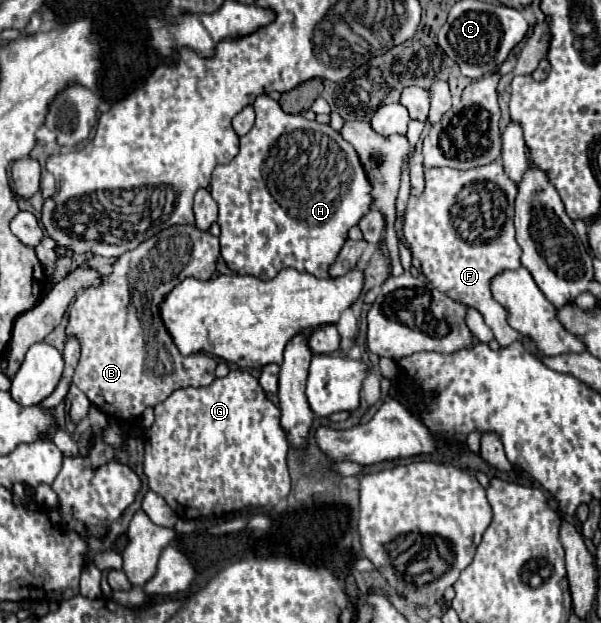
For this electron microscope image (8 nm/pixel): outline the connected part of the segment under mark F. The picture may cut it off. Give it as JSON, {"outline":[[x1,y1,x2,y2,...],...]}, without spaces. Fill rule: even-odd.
{"outline":[[500,160,486,166,470,168,466,172,452,168,432,168,424,172,424,178,424,192,420,196,410,196,406,210,404,236,412,246,412,256,422,262,422,274,434,288,440,288,440,292,444,292,446,296,460,300,470,308,476,308,482,314,484,322,492,328,500,348,506,348,514,340,518,340,520,334,510,328,510,324,506,322,506,310,492,298,490,280,502,270,520,268,522,250,514,238,514,200,518,188,516,184,512,184,512,180,508,180,508,176,504,176]]}

